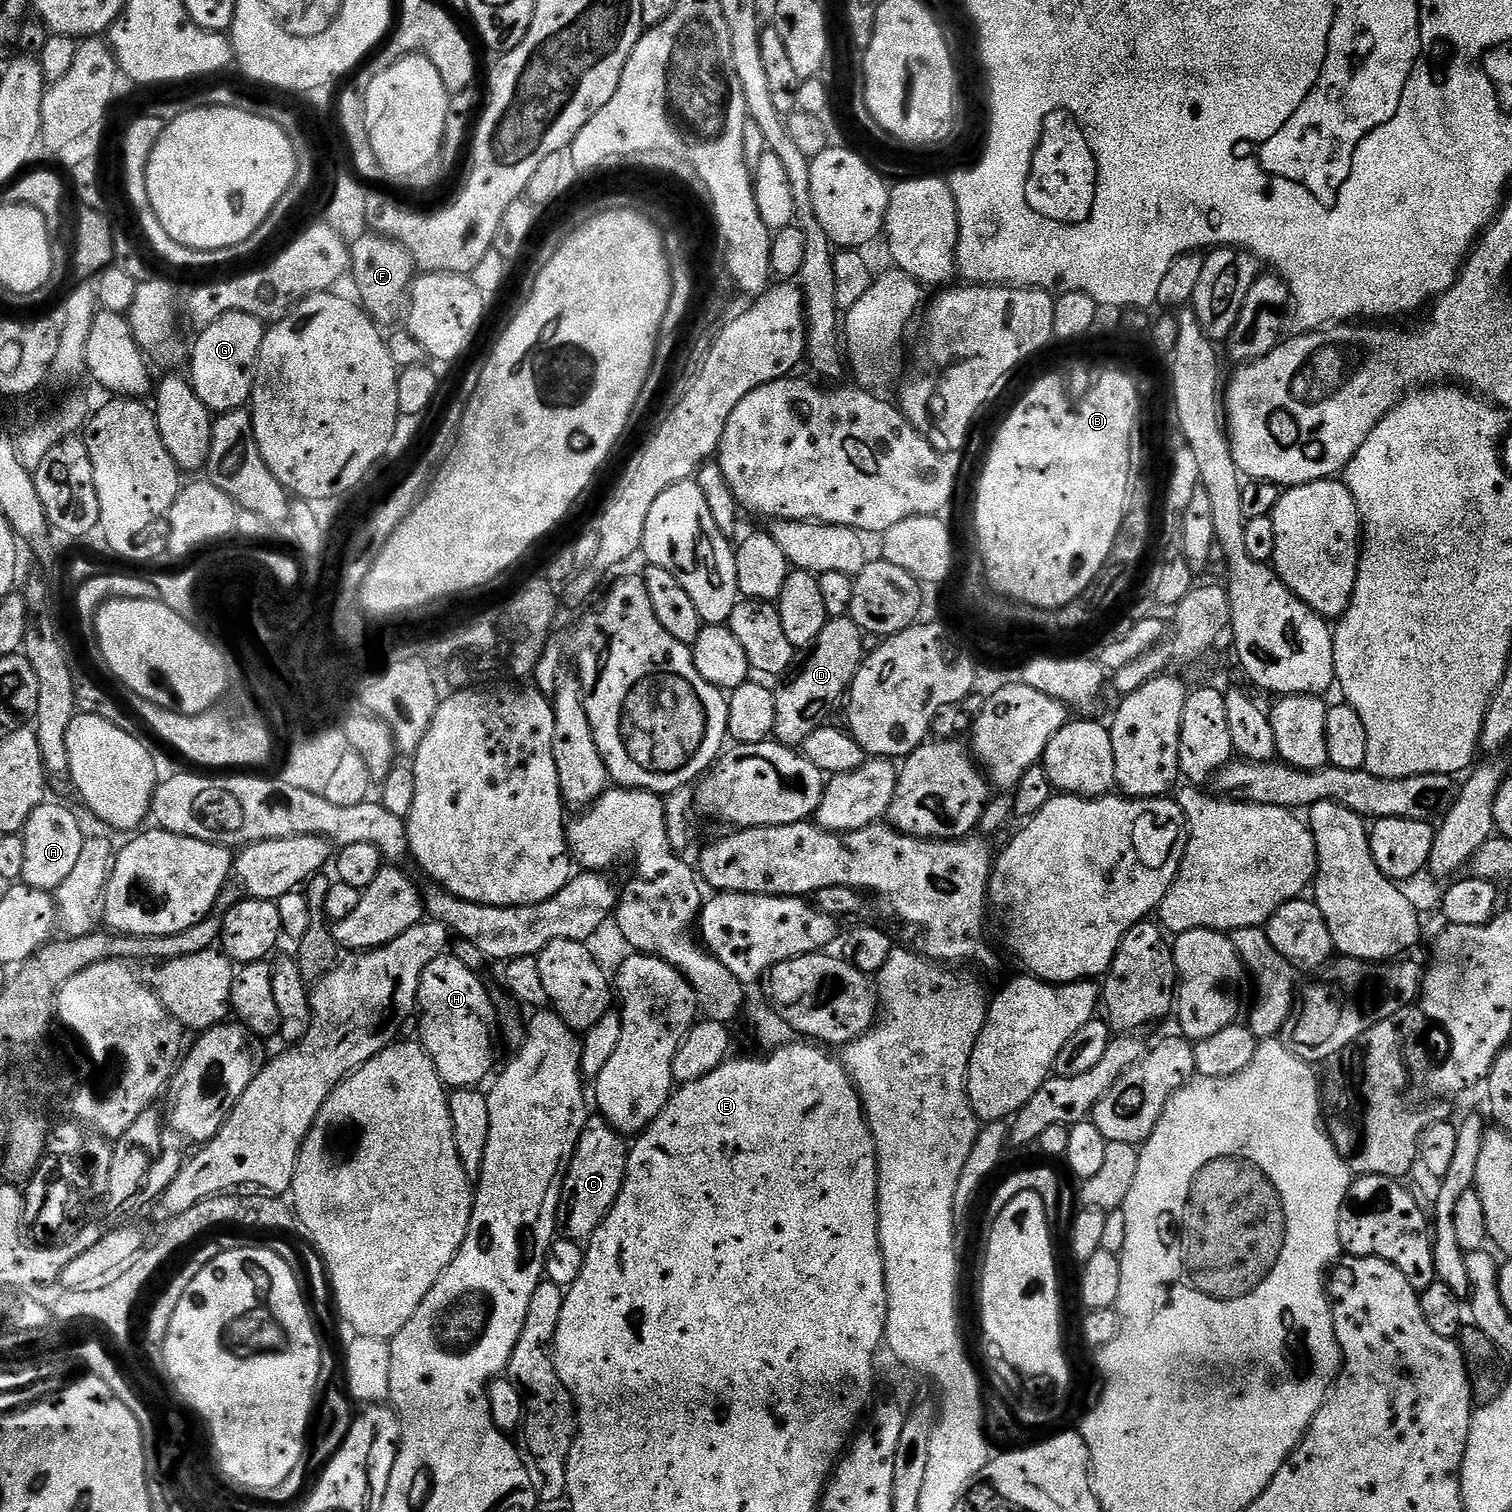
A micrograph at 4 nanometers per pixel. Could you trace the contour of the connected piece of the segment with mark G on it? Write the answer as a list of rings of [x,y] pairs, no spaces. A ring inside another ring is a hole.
[[[227,312],[197,335],[200,337],[196,345],[190,348],[190,383],[209,412],[233,412],[251,401],[252,387],[256,381],[256,363],[265,331],[265,321],[250,314]]]

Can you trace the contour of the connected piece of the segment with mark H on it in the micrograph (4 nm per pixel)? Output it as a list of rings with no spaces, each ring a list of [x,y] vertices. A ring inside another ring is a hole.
[[[453,954],[434,958],[420,979],[419,1043],[449,1089],[476,1088],[492,1068],[494,1009],[484,984]]]

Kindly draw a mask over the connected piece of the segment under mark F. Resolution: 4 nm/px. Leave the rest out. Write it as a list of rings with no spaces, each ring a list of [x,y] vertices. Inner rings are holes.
[[[363,234],[350,244],[350,280],[356,283],[358,303],[377,325],[401,319],[414,279],[412,255],[397,240],[379,234]]]

